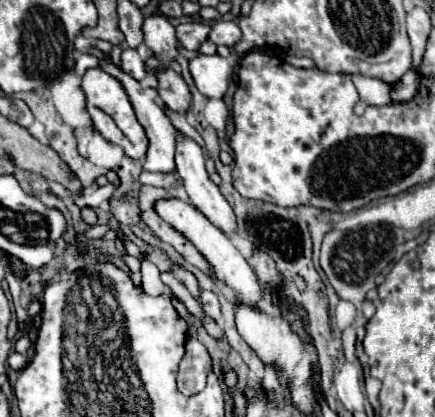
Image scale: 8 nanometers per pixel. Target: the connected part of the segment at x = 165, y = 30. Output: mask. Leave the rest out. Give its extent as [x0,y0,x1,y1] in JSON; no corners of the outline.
[143,16,177,68]

